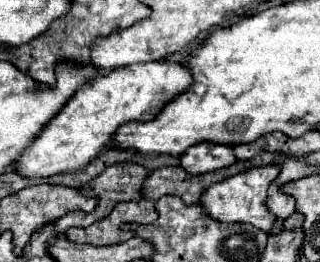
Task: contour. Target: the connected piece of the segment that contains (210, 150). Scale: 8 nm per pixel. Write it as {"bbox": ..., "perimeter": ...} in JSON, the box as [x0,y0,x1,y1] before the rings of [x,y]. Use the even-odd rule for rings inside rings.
{"bbox":[180,143,236,175],"perimeter":[[[198,143],[186,149],[186,153],[180,157],[180,165],[190,175],[208,173],[216,169],[230,167],[236,161],[230,145],[216,145],[216,143]]]}

